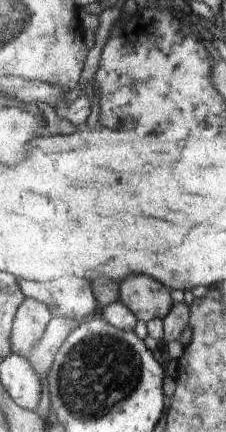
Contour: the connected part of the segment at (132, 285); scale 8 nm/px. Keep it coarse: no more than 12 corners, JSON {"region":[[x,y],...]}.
{"region":[[148,275],[120,281],[119,300],[137,321],[164,319],[174,304]]}

